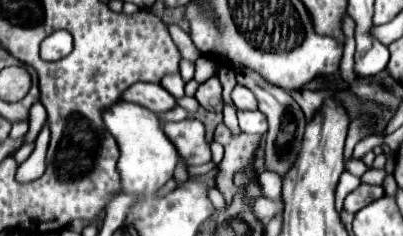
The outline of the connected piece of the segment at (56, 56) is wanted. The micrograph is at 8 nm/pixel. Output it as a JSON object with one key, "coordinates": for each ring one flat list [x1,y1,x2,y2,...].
{"coordinates":[[66,30,52,32,42,44,40,44,40,56,44,60,60,60,72,52,72,36]]}

